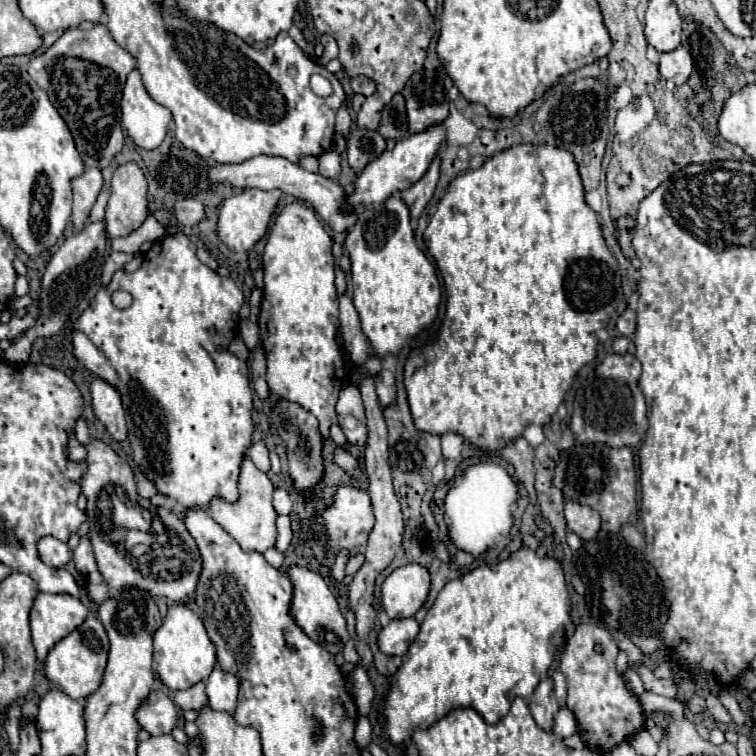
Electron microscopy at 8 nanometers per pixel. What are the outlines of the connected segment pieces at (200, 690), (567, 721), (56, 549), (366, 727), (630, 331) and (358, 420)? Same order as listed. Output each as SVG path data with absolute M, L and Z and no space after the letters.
M196 683L194 687L190 687L190 689L186 689L186 691L176 691L176 693L174 693L174 701L176 701L176 705L178 705L182 711L188 711L188 709L200 711L200 709L204 709L204 707L208 705L204 683Z
M567 707L559 709L554 717L554 733L562 738L568 738L578 731L575 715Z
M42 537L38 541L38 555L48 567L64 567L74 557L68 543L54 537Z
M360 717L356 723L356 743L360 749L368 749L368 745L372 743L372 727L366 717Z
M630 307L618 317L616 329L618 329L618 333L624 335L624 337L632 337L632 335L634 335L634 329L636 329L636 315L634 315L634 311L632 311Z
M348 385L340 391L336 413L338 413L338 425L344 431L350 445L366 447L368 427L366 427L366 413L362 407L362 397L358 387Z

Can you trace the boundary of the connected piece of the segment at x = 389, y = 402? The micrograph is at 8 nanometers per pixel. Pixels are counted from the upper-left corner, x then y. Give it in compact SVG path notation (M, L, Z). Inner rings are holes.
M380 371L376 377L376 393L380 399L380 405L392 407L396 405L396 381L390 371Z

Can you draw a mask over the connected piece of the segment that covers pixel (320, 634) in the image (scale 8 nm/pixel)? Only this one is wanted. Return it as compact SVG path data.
M290 567L288 575L294 583L292 611L294 611L294 619L298 619L298 625L304 629L304 633L312 641L322 645L330 653L334 653L334 655L342 653L344 645L350 641L350 633L346 629L346 619L340 613L340 605L338 605L336 597L332 595L332 591L328 589L328 585L324 583L324 579L318 573L308 571L304 567Z

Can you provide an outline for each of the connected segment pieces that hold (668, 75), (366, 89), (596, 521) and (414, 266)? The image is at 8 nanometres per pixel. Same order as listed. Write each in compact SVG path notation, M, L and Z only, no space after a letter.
M678 47L660 55L658 69L664 79L674 81L674 85L684 85L692 73L692 57L686 47Z
M354 77L352 79L352 89L354 89L354 93L360 93L360 95L372 95L374 93L374 81L372 79L368 79L368 77Z
M568 501L564 505L564 513L568 529L572 533L576 533L582 541L594 541L600 531L600 515L594 509Z
M390 197L384 203L366 207L346 237L346 249L352 261L354 307L360 313L362 333L370 341L378 359L396 355L410 339L428 329L442 299L436 269L416 247L406 203Z

